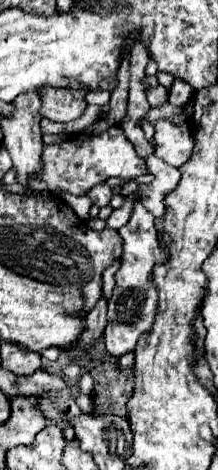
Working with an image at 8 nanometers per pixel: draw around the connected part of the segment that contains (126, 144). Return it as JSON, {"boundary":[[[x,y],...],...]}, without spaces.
{"boundary":[[[110,126],[106,132],[100,132],[88,140],[78,140],[76,136],[70,136],[58,144],[44,146],[42,152],[42,170],[30,178],[30,188],[36,192],[52,192],[62,194],[74,194],[84,196],[92,186],[106,182],[112,176],[122,178],[134,178],[140,174],[146,174],[147,168],[144,158],[140,158],[132,146],[132,142],[124,136],[120,126]]]}

